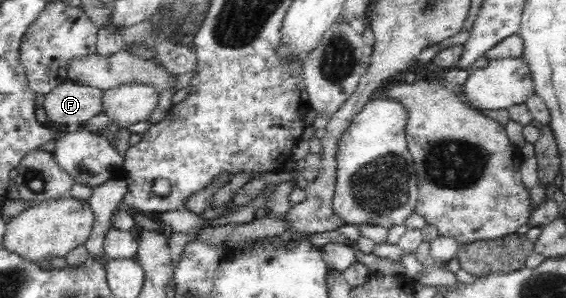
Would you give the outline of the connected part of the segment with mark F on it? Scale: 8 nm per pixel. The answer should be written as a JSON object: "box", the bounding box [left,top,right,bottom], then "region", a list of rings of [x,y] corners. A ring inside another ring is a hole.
{"box":[42,81,104,130],"region":[[[68,81],[42,97],[43,121],[74,130],[99,113],[103,96],[104,92],[97,88]]]}

